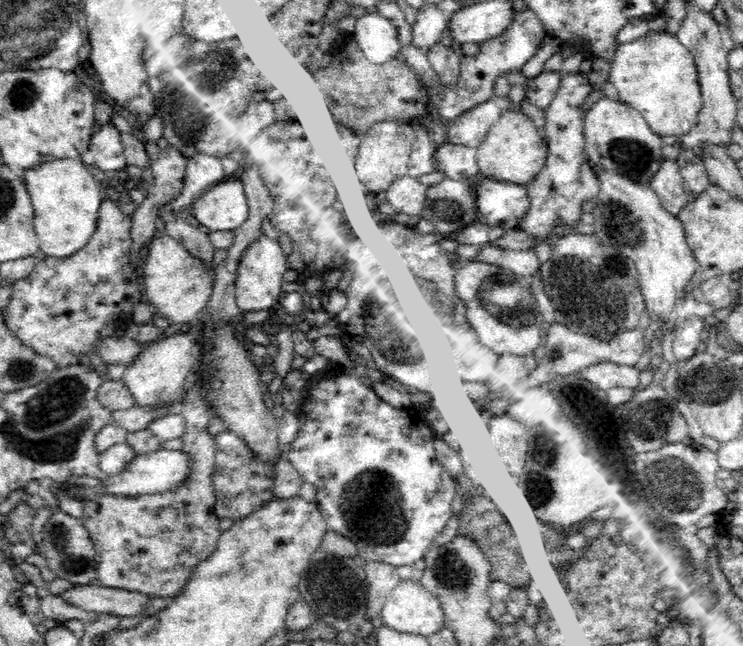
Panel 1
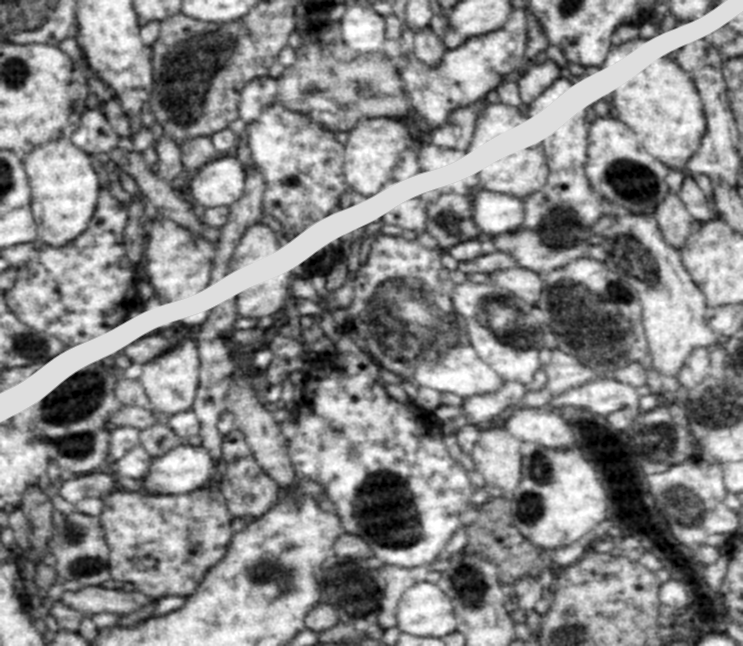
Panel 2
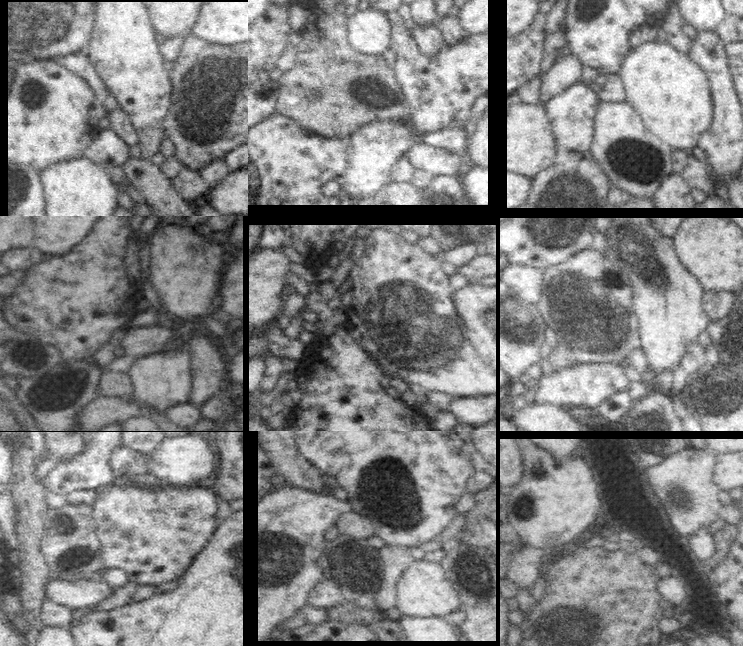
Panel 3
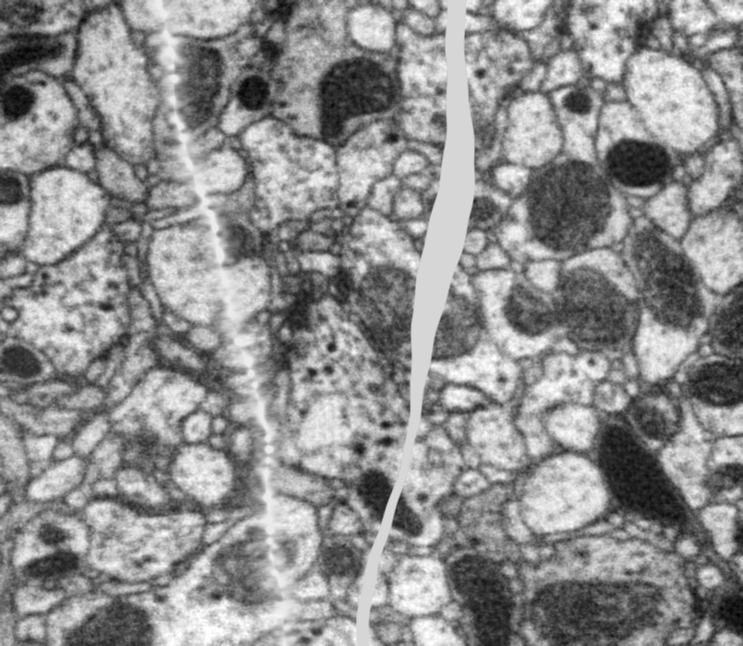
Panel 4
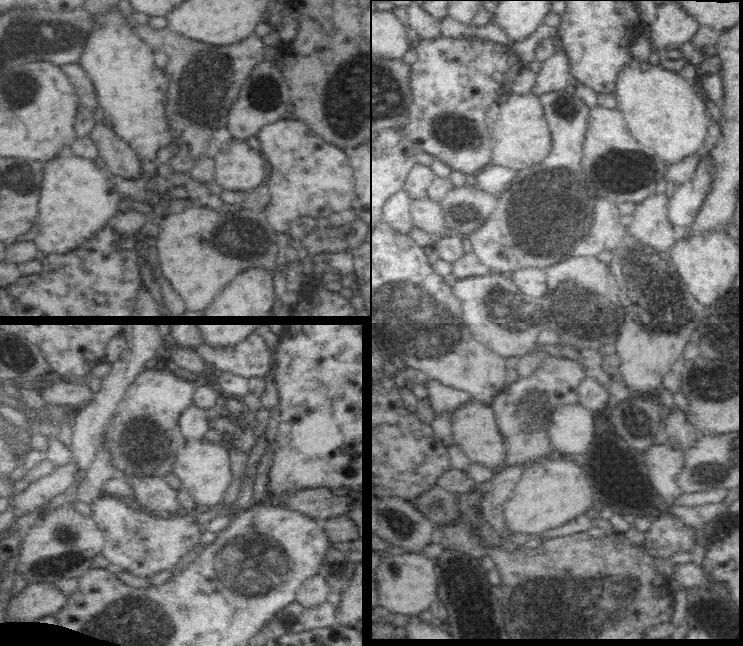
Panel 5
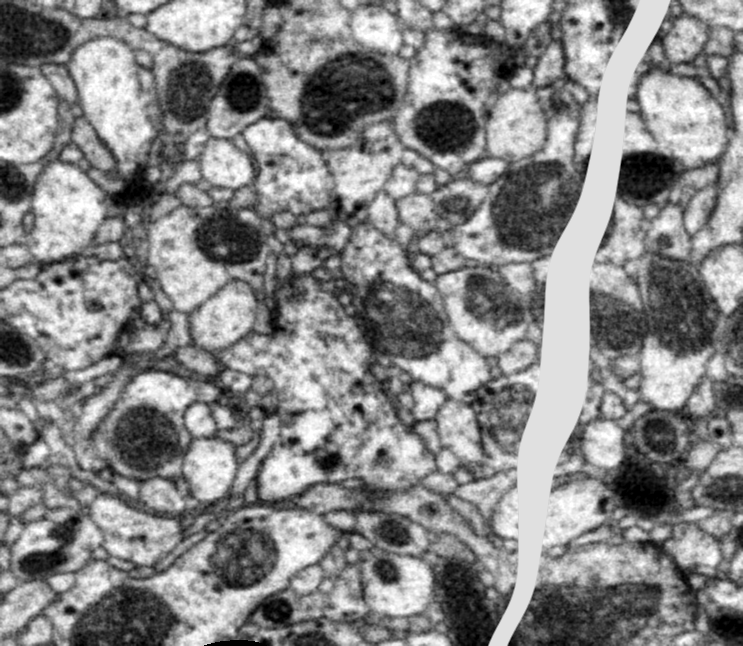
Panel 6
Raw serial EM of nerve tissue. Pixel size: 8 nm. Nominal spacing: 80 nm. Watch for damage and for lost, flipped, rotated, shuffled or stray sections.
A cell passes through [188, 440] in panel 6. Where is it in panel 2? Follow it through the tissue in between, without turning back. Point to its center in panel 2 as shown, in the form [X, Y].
[172, 383]

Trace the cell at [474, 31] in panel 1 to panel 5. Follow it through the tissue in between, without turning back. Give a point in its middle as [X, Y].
[522, 12]

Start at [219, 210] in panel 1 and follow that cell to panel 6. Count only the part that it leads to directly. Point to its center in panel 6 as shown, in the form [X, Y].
[224, 165]

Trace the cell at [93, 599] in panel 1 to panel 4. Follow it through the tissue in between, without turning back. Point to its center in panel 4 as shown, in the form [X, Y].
[28, 599]

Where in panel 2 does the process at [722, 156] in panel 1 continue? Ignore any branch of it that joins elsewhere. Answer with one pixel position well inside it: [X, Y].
[728, 202]

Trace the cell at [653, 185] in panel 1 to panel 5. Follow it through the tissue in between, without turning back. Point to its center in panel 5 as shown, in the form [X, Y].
[651, 226]

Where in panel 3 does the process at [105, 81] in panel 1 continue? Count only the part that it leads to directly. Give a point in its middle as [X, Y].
[123, 46]

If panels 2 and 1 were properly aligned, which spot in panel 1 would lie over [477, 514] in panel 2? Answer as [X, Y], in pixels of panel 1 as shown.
[463, 512]

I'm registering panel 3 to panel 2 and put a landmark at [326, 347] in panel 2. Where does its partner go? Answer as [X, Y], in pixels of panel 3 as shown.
[323, 350]

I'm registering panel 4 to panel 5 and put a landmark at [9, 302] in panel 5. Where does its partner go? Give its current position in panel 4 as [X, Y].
[1, 315]

